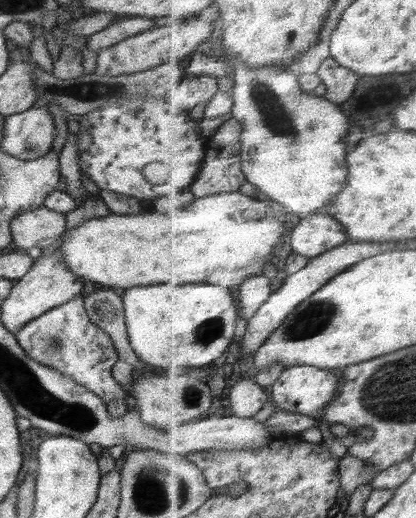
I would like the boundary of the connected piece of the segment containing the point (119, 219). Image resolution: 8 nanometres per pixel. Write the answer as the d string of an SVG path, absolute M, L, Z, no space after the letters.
M240 191L233 193L221 193L217 195L209 195L207 197L199 197L195 203L191 203L189 207L181 209L179 213L177 211L171 211L171 213L157 213L151 209L145 209L149 213L143 213L143 215L119 215L110 213L105 217L100 218L89 218L82 223L67 229L63 235L64 240L61 243L58 251L61 251L61 261L65 261L65 267L81 278L86 284L92 282L100 283L107 287L118 288L121 287L123 290L127 290L133 285L155 285L155 283L217 283L217 285L225 287L233 287L233 285L240 286L243 282L247 282L247 279L257 276L257 274L263 274L263 267L269 263L269 256L273 253L274 247L277 243L281 243L285 230L290 231L293 228L294 221L291 220L287 215L282 212L277 206L272 203L266 202L265 200L259 200L256 195L244 195Z

